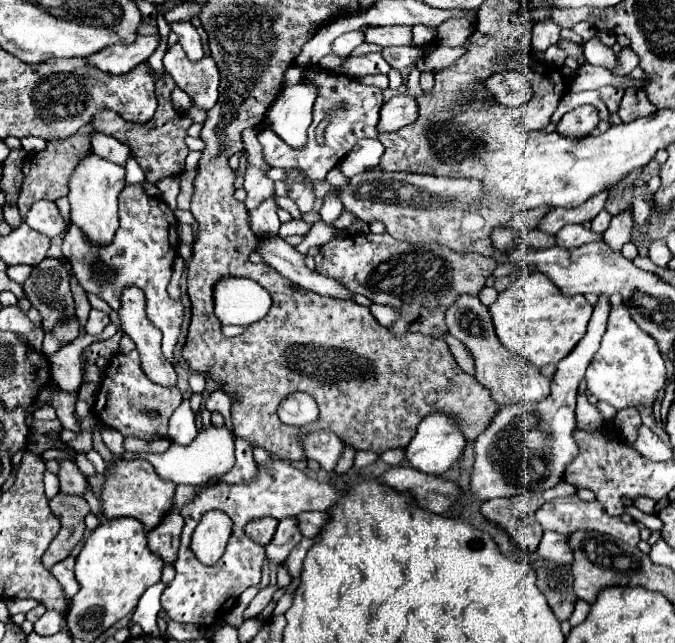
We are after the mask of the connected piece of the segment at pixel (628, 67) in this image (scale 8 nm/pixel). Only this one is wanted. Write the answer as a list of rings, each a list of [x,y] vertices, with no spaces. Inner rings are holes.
[[[624,47],[622,48],[622,52],[618,54],[618,66],[612,72],[614,75],[617,76],[626,76],[634,70],[634,66],[638,66],[638,56],[634,52],[632,52],[632,48]],[[634,56],[634,58],[632,58]]]

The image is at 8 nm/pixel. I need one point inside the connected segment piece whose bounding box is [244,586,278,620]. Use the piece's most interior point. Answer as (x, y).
(265, 595)

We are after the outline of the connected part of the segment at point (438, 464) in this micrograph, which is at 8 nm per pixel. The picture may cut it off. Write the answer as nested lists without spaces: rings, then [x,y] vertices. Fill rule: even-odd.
[[[436,412],[432,416],[426,416],[420,422],[420,426],[416,430],[416,436],[406,446],[406,458],[416,470],[440,476],[440,474],[448,472],[454,466],[454,462],[460,460],[464,448],[466,448],[466,438],[464,438],[464,434],[460,430],[460,422],[454,416]]]

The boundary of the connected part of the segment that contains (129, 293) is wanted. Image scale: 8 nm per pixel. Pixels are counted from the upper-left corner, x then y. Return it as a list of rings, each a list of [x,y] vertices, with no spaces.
[[[126,288],[122,292],[122,306],[118,310],[124,334],[128,334],[140,352],[144,374],[160,386],[176,386],[176,370],[162,354],[162,336],[156,326],[146,320],[144,294],[138,288]]]

